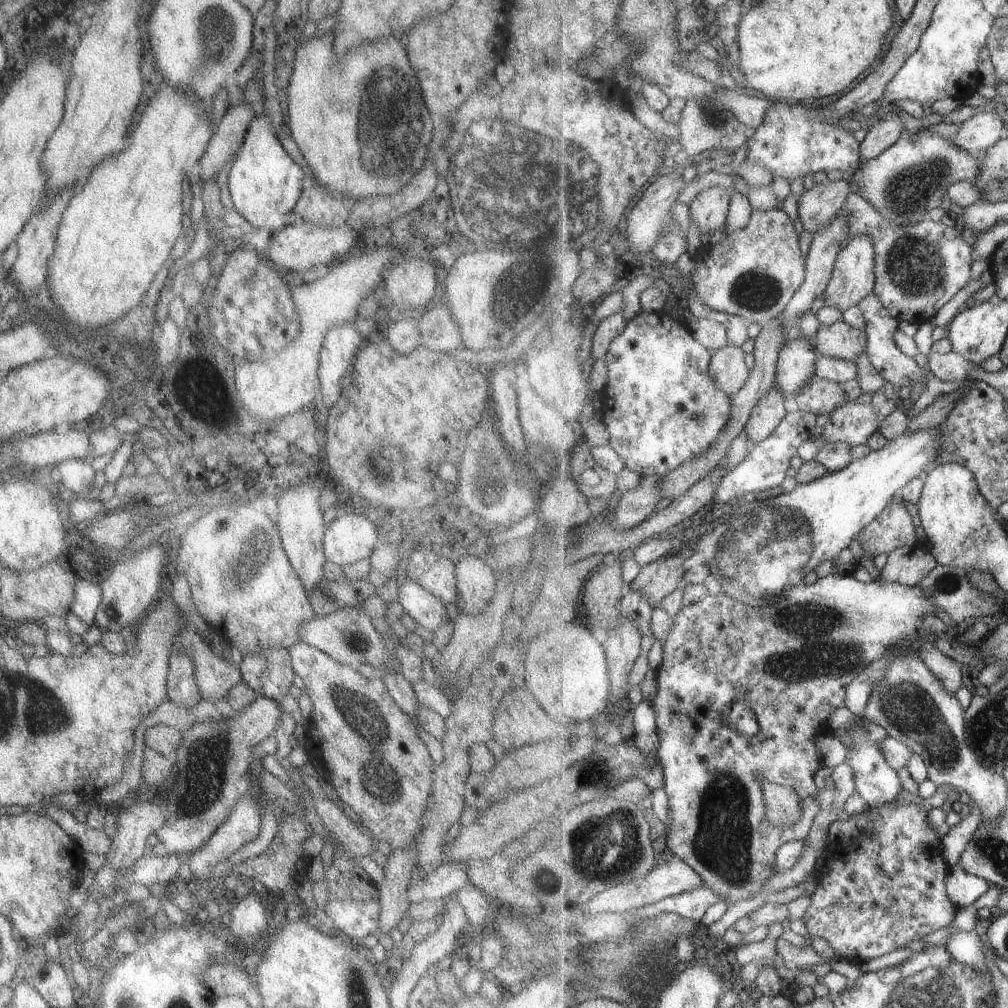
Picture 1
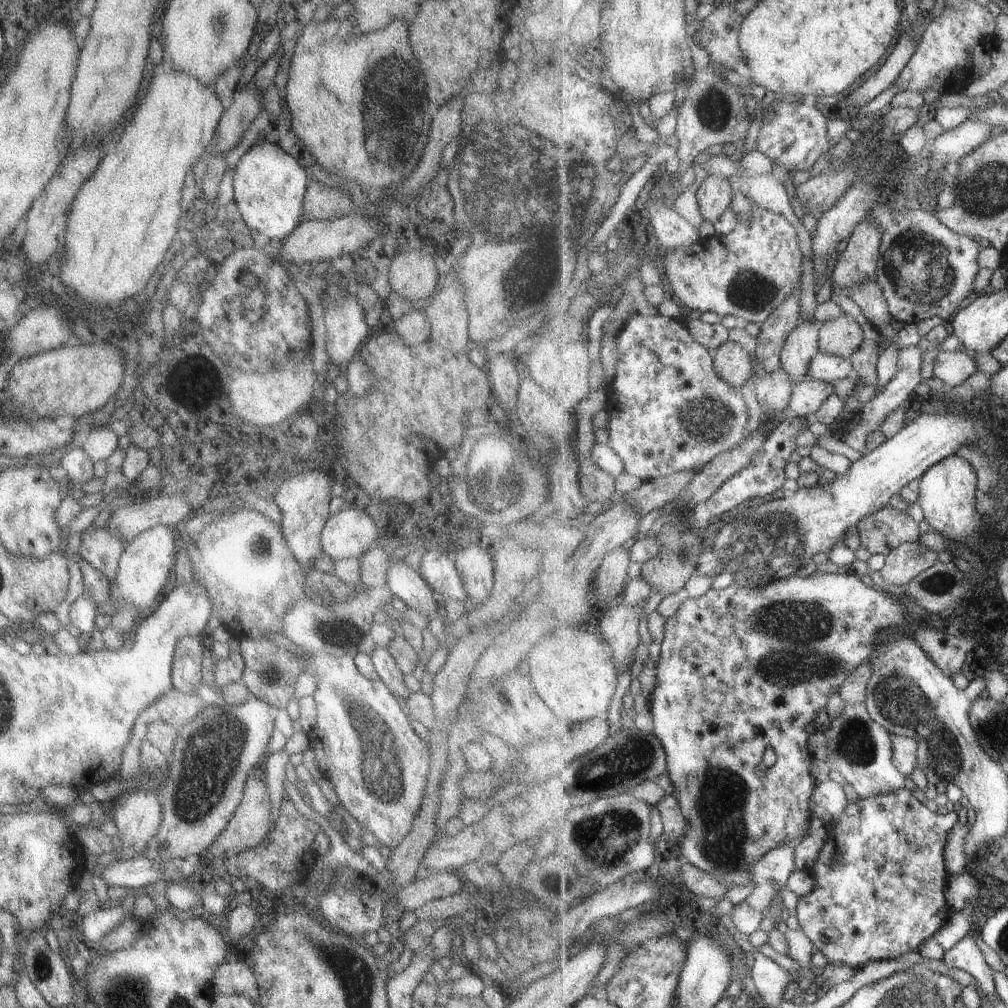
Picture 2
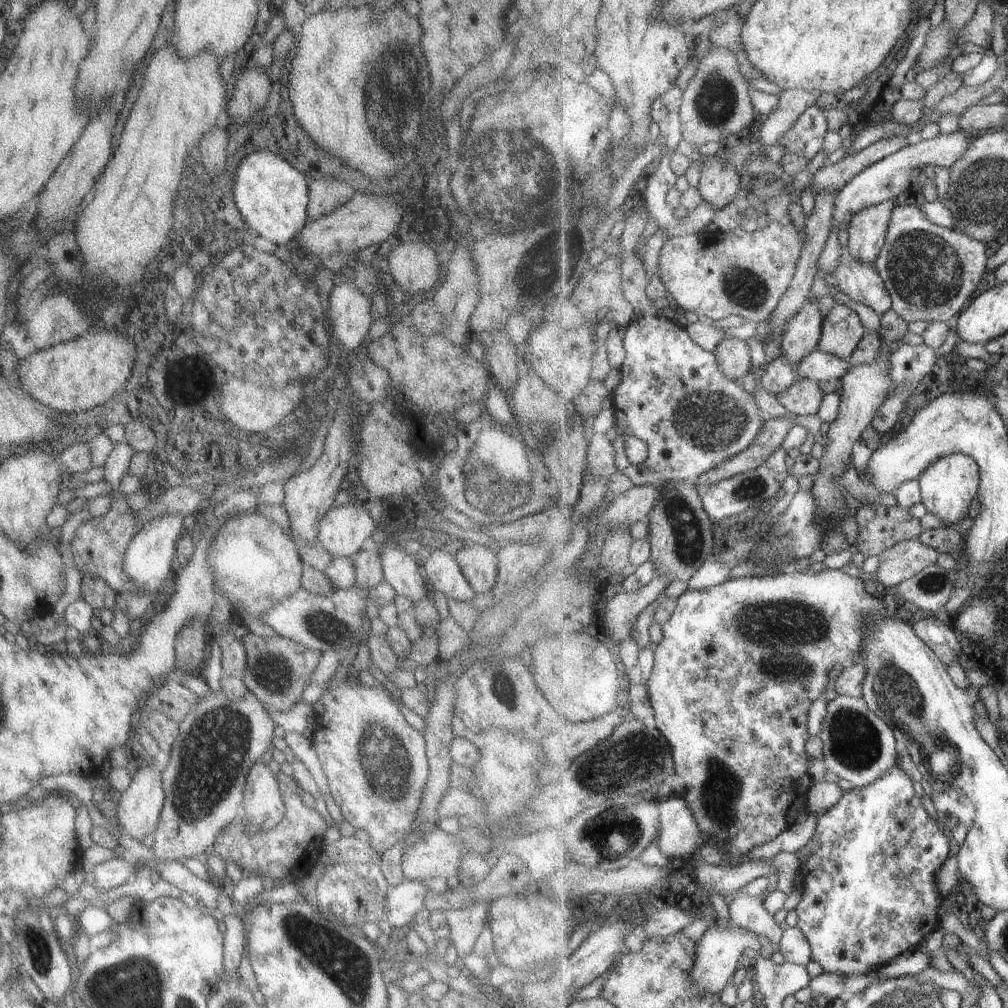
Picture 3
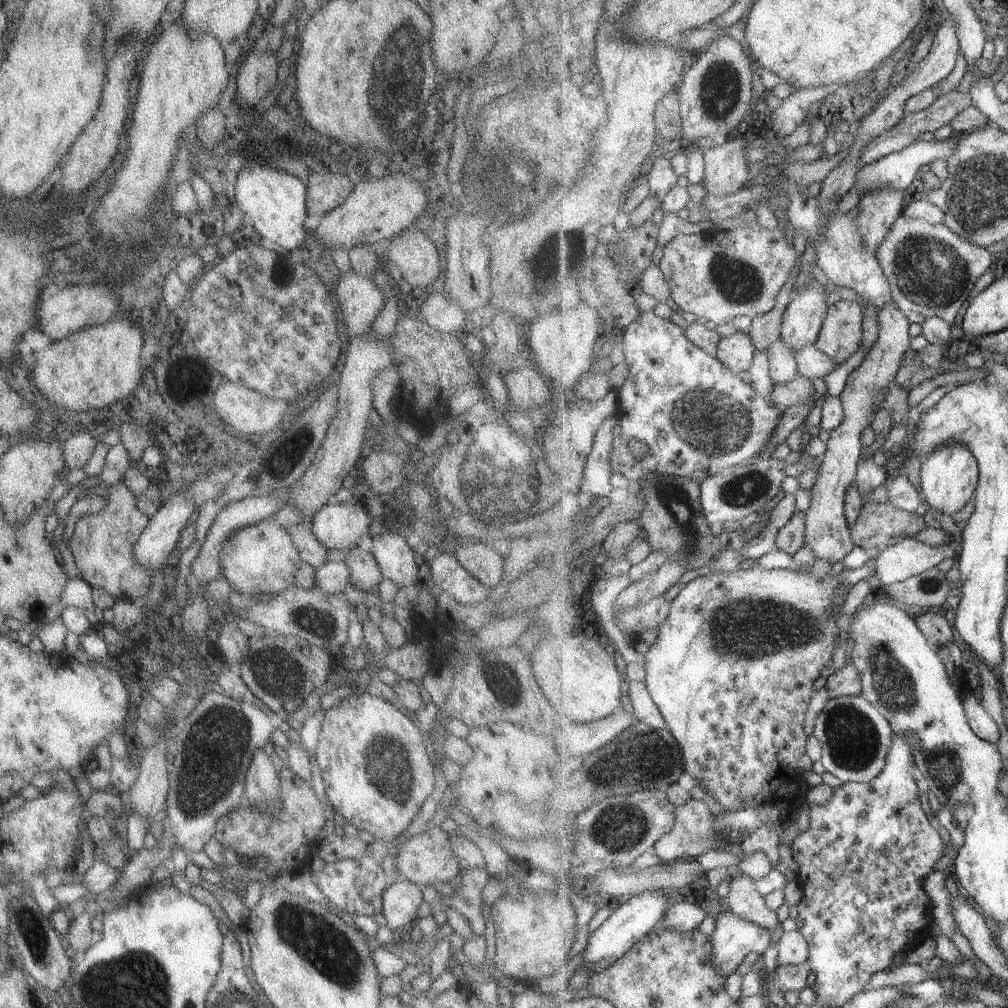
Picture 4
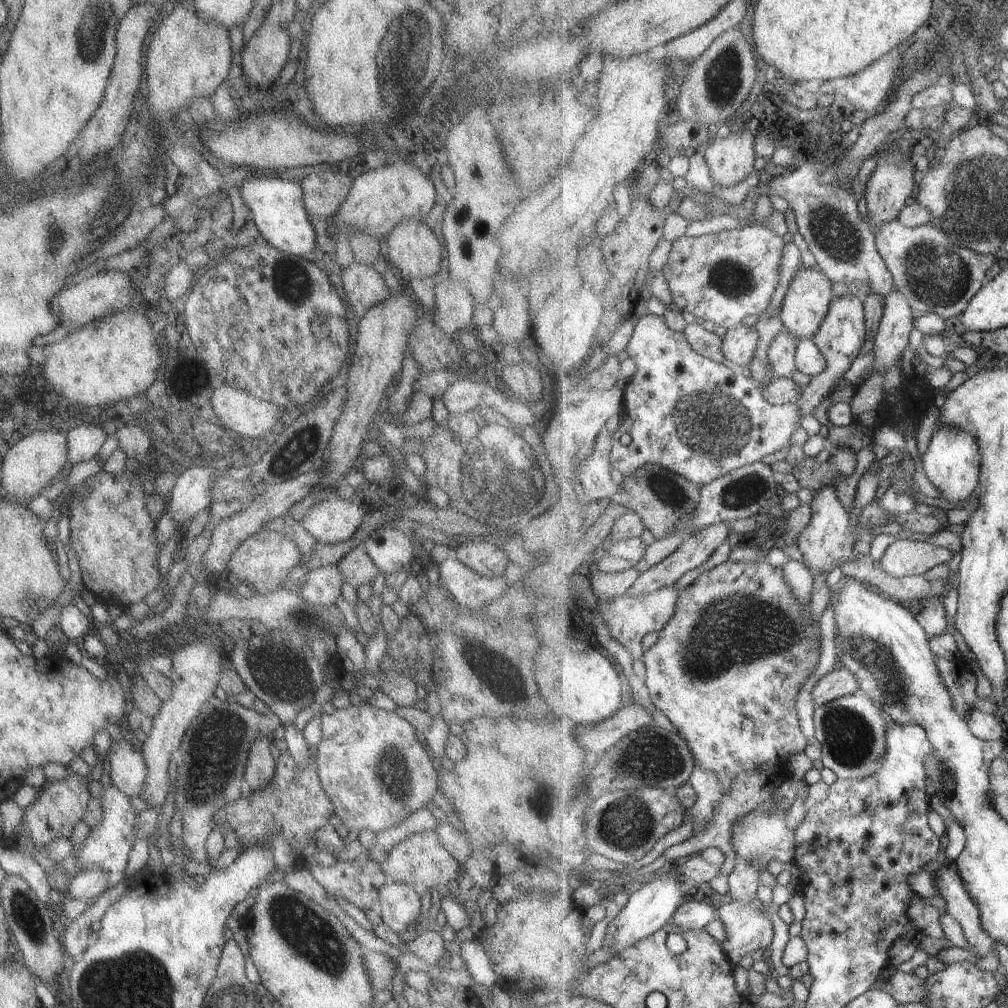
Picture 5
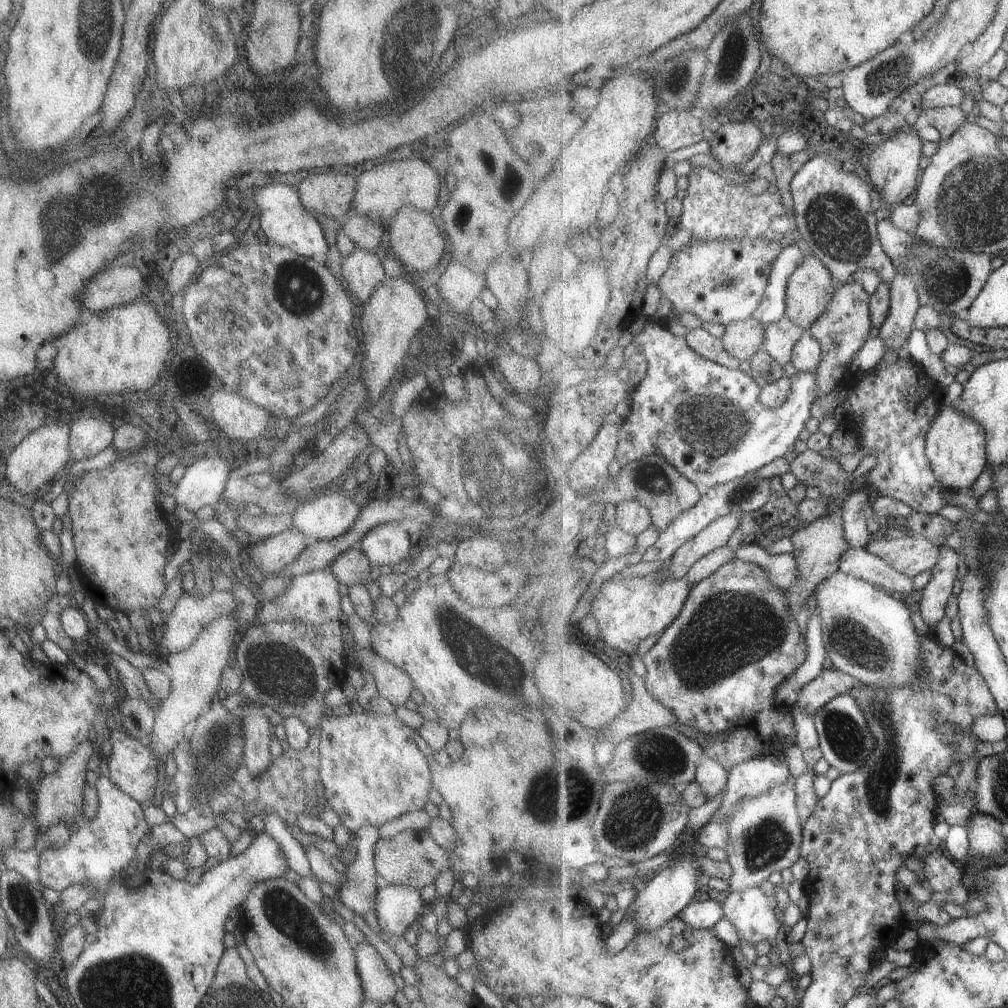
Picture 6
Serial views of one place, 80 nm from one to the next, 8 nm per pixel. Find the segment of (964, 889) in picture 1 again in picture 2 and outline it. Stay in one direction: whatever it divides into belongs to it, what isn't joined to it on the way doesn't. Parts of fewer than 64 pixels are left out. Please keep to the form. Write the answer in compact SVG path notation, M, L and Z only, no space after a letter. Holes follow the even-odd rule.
M969 870L949 876L946 880L946 897L951 910L963 910L967 902L973 904L983 887L982 882Z

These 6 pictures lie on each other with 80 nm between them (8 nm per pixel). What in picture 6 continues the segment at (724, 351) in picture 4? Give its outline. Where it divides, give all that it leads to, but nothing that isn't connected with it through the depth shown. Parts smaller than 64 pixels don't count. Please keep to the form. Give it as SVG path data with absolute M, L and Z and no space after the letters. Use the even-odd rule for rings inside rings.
M753 317L732 322L725 327L724 347L739 360L751 359L766 341L766 326Z

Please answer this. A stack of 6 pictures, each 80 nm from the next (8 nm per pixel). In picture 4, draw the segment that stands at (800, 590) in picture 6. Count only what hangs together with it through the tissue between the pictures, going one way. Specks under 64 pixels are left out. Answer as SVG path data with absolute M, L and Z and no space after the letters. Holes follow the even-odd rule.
M895 302L889 303L878 312L880 335L877 344L864 357L862 363L848 374L841 397L844 417L843 422L830 432L827 440L828 449L825 451L818 469L818 479L810 490L812 505L806 514L805 546L814 554L815 558L823 560L841 560L849 552L855 550L851 527L845 516L846 496L851 483L859 478L857 467L861 457L861 434L877 410L883 406L885 396L901 370L901 362L905 352L909 350L909 326L911 321Z

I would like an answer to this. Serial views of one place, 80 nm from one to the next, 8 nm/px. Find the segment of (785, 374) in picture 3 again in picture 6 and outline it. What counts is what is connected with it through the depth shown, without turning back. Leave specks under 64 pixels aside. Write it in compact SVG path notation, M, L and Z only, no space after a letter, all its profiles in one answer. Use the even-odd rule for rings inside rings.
M787 316L779 322L771 323L765 329L766 341L763 348L785 368L789 362L792 362L794 346L801 340L805 330L798 327Z

